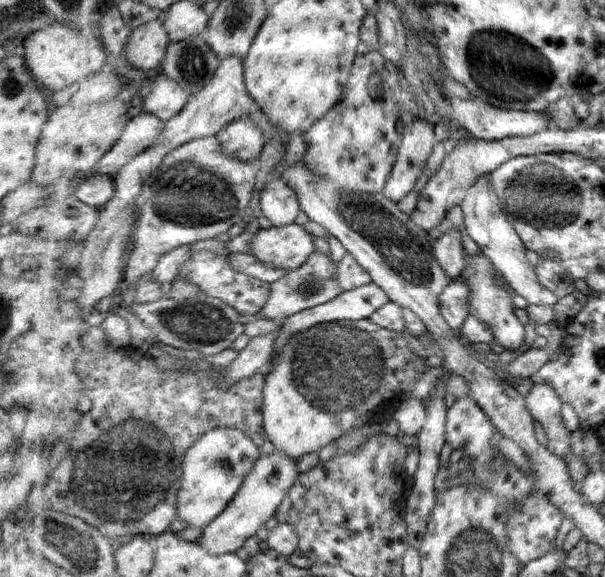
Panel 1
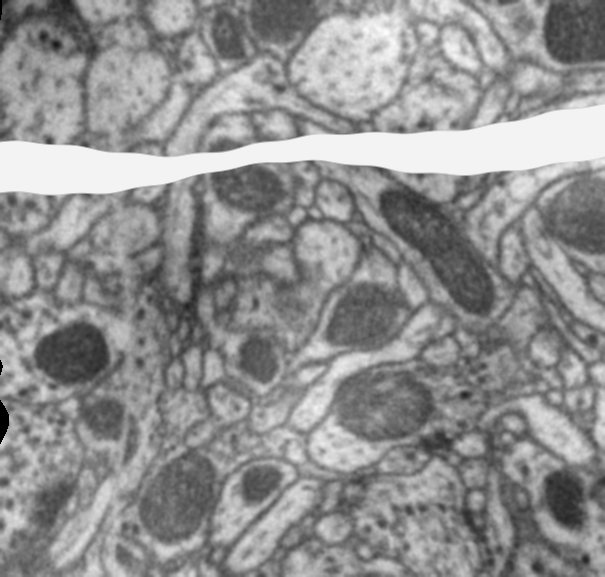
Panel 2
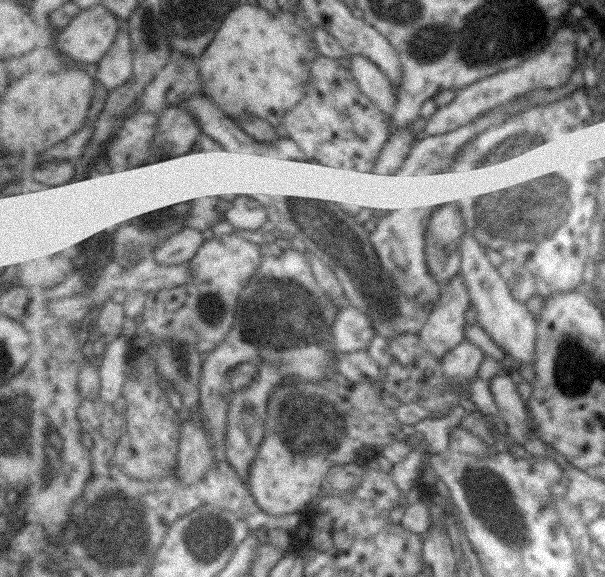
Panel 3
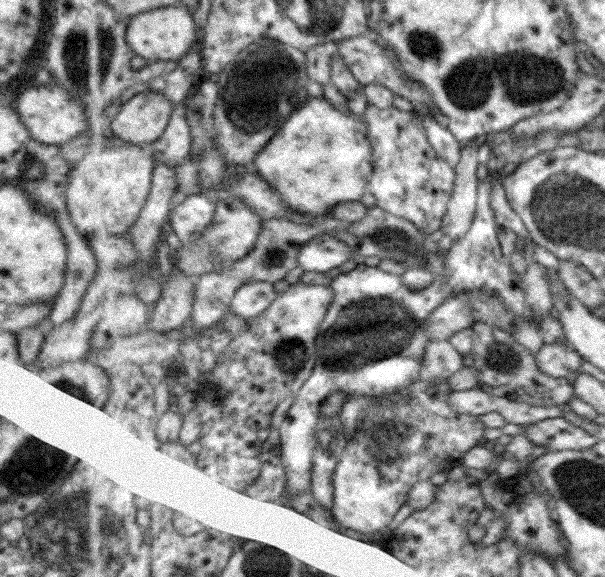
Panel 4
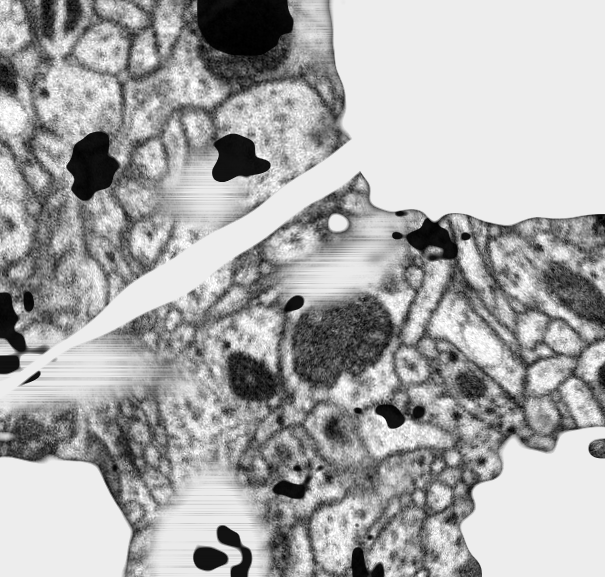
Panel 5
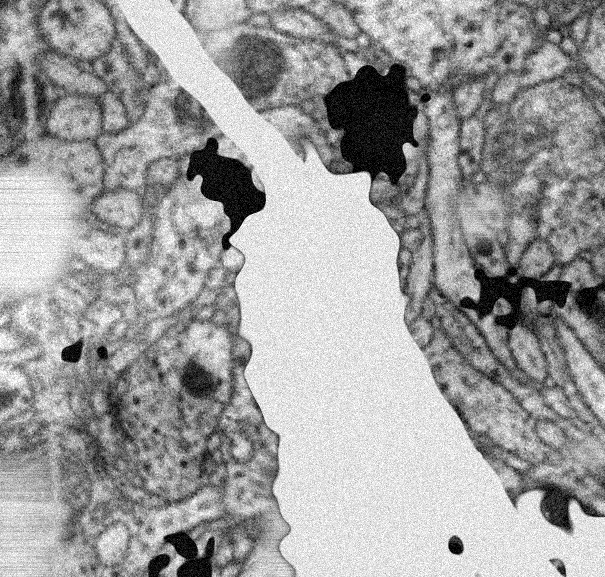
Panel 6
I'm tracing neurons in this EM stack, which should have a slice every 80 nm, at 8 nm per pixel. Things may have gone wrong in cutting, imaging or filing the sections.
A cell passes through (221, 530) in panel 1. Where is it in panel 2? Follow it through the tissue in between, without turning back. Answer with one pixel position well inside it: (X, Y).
(254, 549)

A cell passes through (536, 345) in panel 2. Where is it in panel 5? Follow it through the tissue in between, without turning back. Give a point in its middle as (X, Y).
(548, 373)

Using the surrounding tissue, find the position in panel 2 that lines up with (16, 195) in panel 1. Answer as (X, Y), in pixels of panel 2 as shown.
(70, 205)

